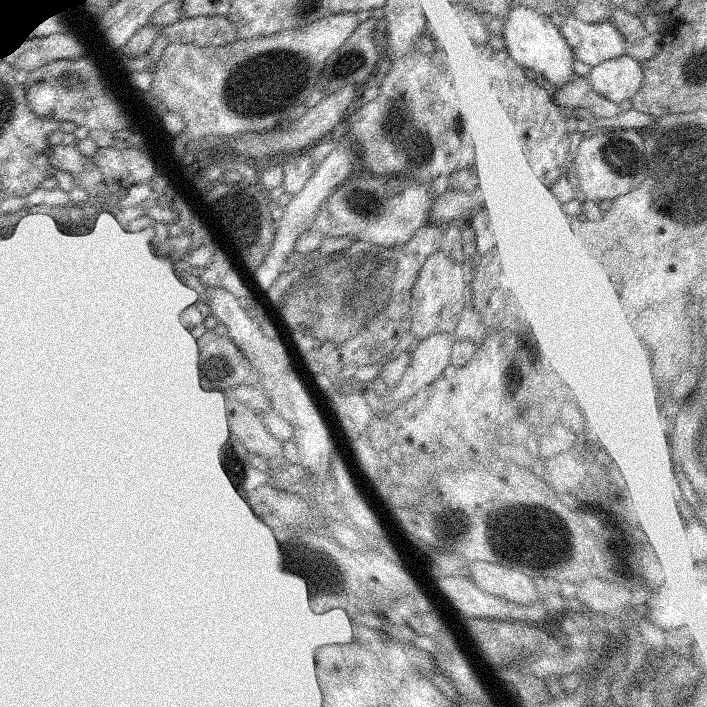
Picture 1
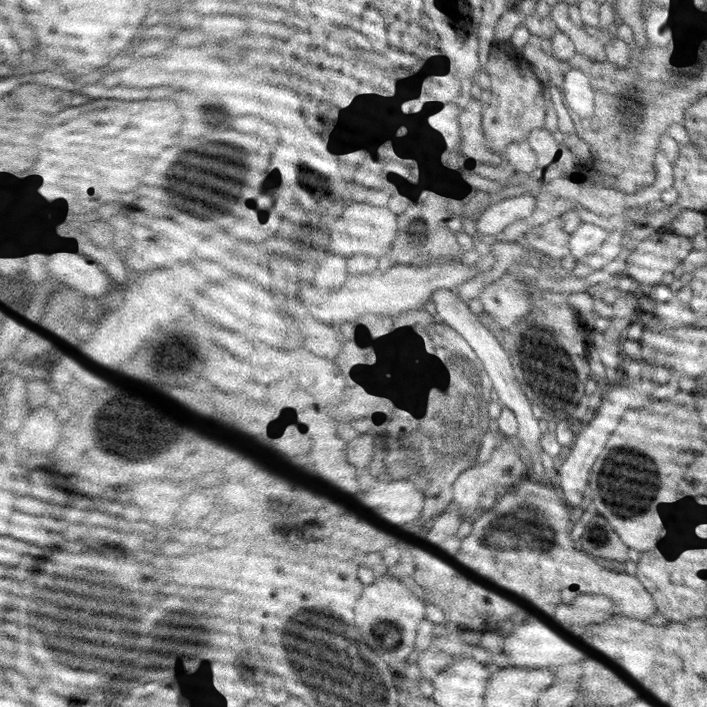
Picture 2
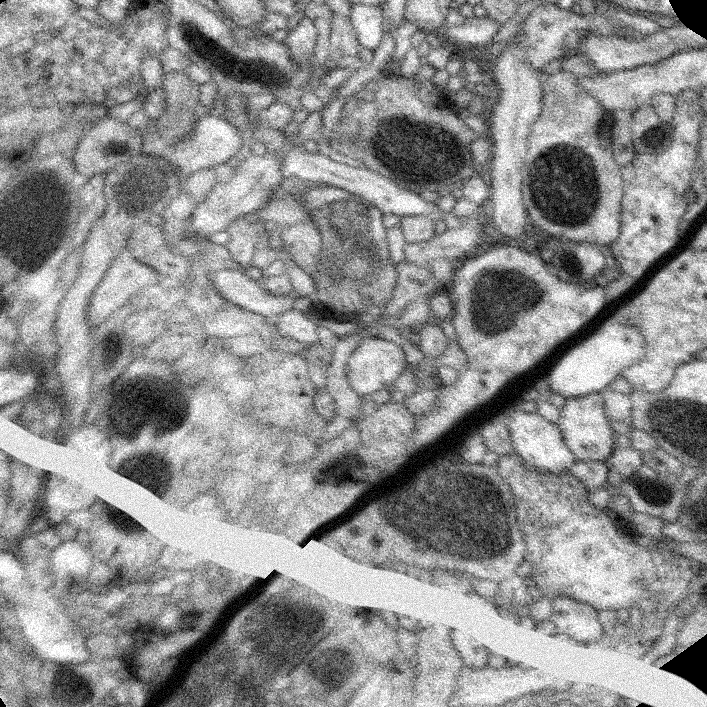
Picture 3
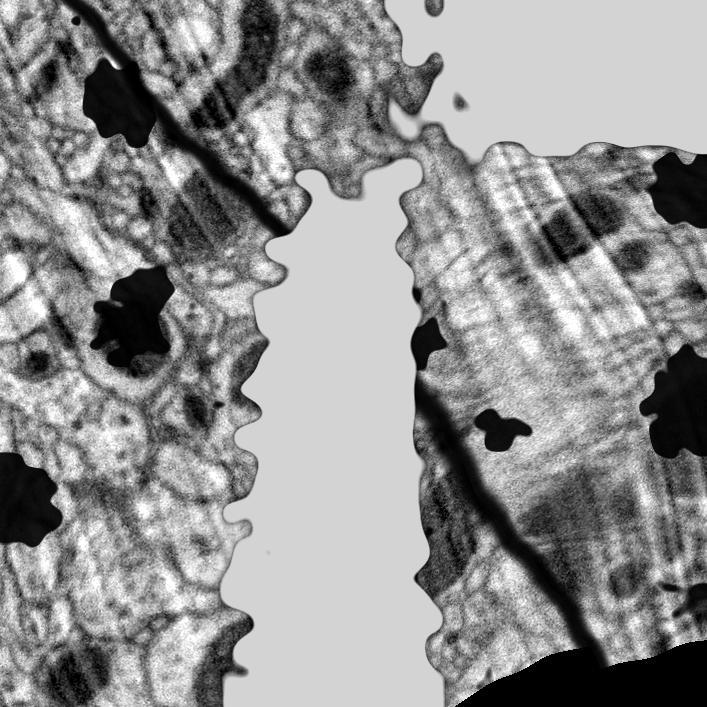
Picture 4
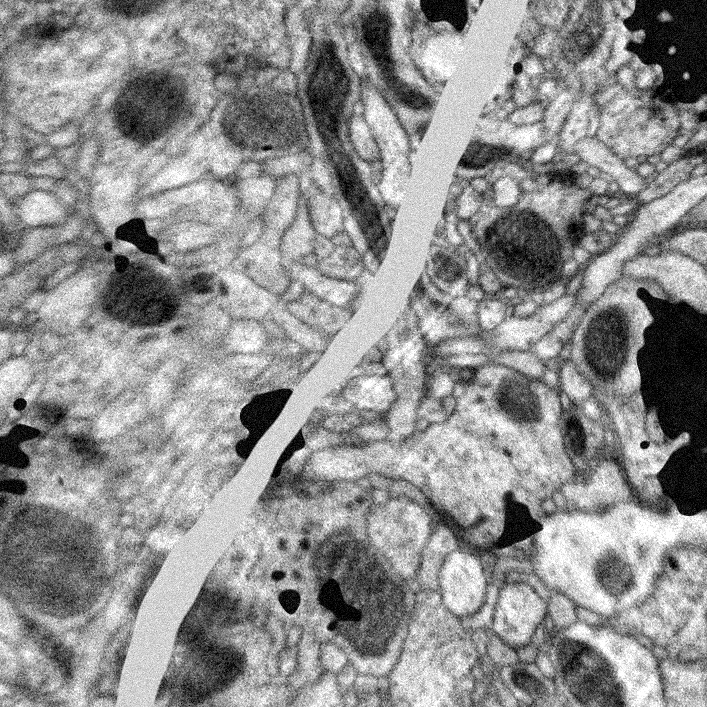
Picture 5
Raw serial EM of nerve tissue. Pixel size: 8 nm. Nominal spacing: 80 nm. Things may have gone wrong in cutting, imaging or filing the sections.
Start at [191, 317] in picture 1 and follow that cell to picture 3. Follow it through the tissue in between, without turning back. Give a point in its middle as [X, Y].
[302, 41]

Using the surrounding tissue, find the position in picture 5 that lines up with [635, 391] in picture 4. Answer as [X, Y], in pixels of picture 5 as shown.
[112, 502]

